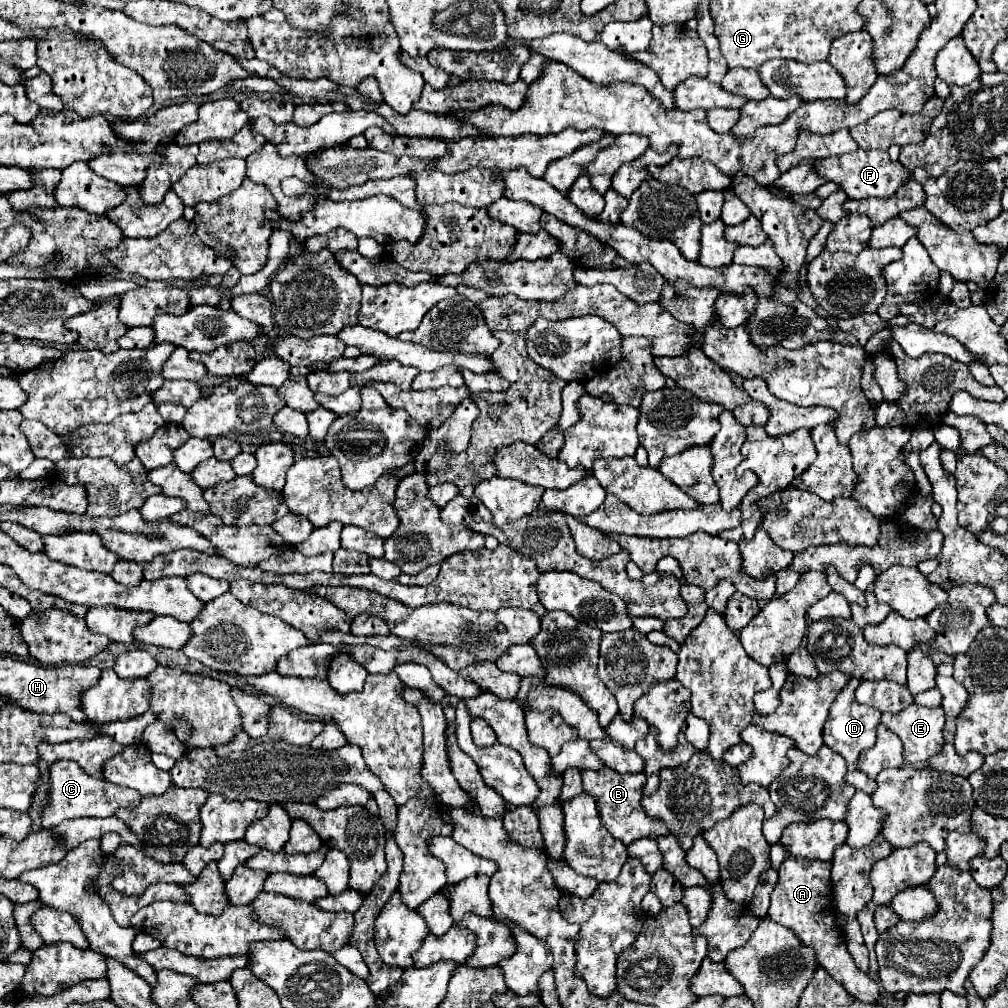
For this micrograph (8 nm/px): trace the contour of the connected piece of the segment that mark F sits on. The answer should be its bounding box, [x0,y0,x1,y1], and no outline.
[815,149,911,199]

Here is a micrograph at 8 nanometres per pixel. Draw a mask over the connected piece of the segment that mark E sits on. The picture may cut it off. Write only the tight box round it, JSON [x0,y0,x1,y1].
[881,705,945,763]

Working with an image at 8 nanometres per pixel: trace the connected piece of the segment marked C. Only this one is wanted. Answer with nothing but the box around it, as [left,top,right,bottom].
[43,761,143,829]

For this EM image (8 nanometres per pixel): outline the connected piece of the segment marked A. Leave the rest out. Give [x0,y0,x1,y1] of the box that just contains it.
[769,857,879,1003]

